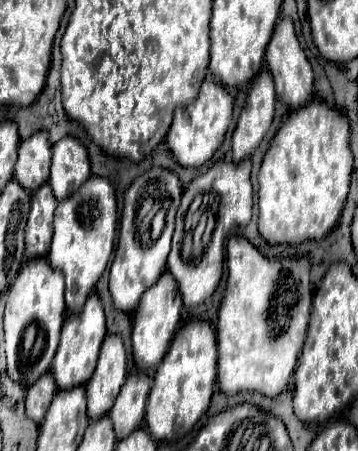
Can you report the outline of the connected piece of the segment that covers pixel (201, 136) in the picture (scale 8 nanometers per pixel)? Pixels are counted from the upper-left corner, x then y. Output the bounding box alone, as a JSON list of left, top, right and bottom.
[167,77,233,167]

